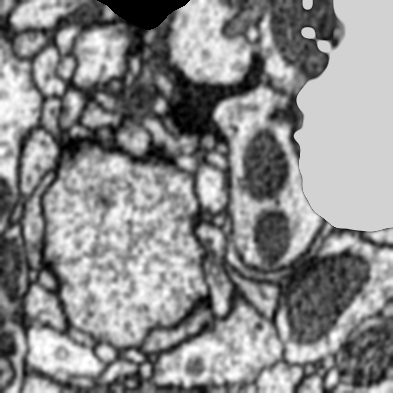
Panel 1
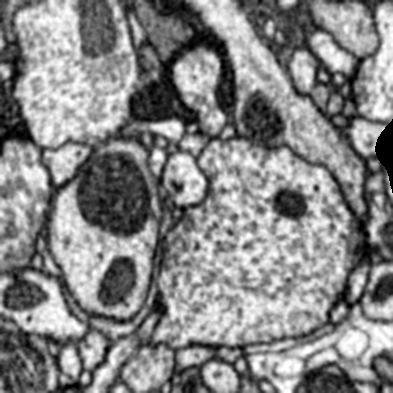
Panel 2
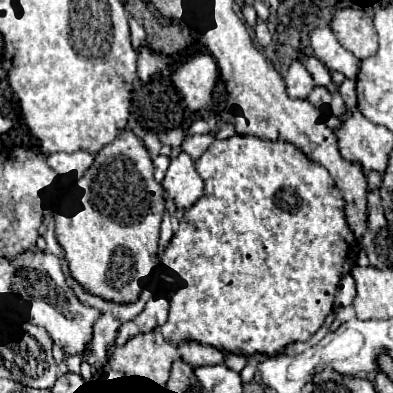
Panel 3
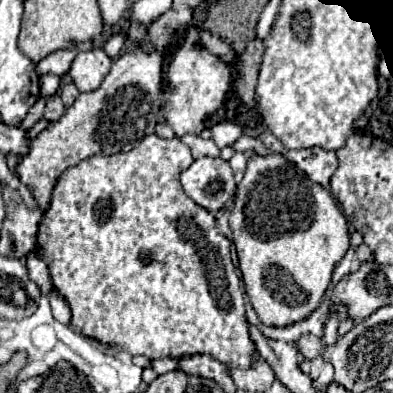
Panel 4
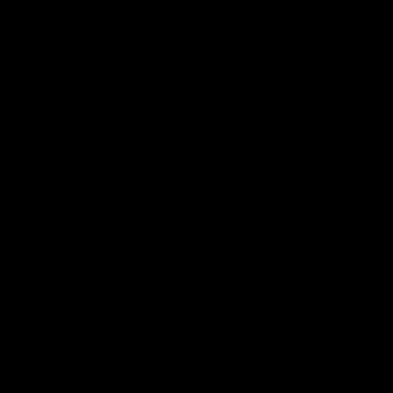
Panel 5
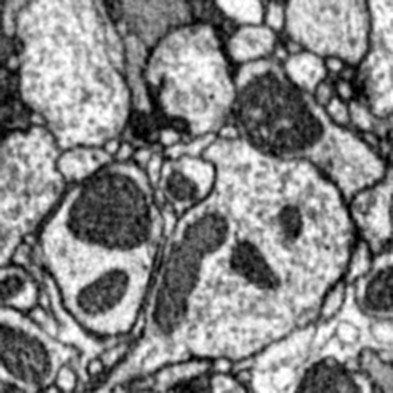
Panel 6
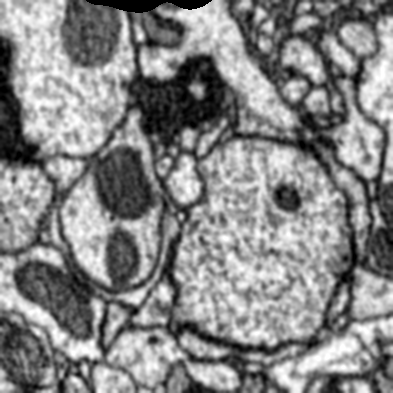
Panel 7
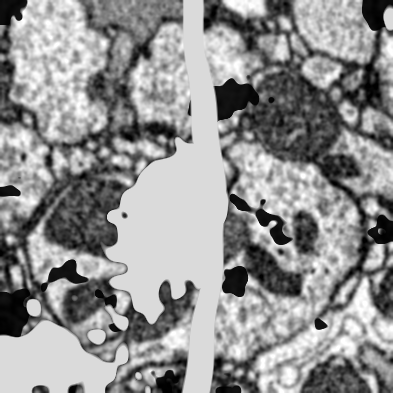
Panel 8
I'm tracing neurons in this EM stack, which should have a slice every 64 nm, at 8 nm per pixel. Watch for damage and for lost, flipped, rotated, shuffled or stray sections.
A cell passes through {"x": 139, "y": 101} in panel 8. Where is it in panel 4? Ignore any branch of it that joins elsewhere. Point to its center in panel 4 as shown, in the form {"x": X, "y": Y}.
{"x": 199, "y": 73}

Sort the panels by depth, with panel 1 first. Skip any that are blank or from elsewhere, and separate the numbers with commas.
1, 7, 3, 2, 4, 6, 8

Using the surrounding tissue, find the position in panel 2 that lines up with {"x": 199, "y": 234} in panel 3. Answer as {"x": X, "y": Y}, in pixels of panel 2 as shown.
{"x": 198, "y": 235}

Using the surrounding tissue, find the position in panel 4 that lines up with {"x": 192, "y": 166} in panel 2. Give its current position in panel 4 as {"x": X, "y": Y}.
{"x": 201, "y": 168}

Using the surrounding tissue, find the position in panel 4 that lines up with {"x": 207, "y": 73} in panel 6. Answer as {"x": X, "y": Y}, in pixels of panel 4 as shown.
{"x": 185, "y": 73}

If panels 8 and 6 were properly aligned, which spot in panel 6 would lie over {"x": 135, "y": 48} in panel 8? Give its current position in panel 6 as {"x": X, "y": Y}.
{"x": 141, "y": 48}

